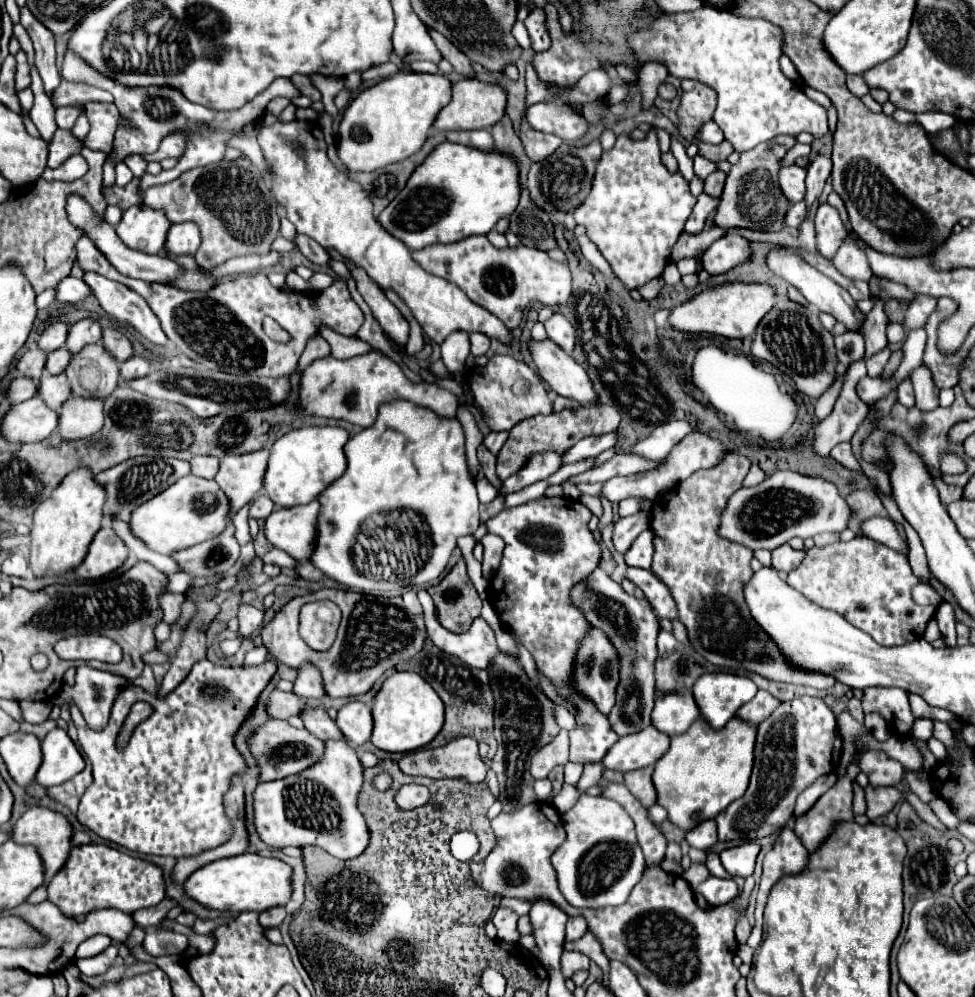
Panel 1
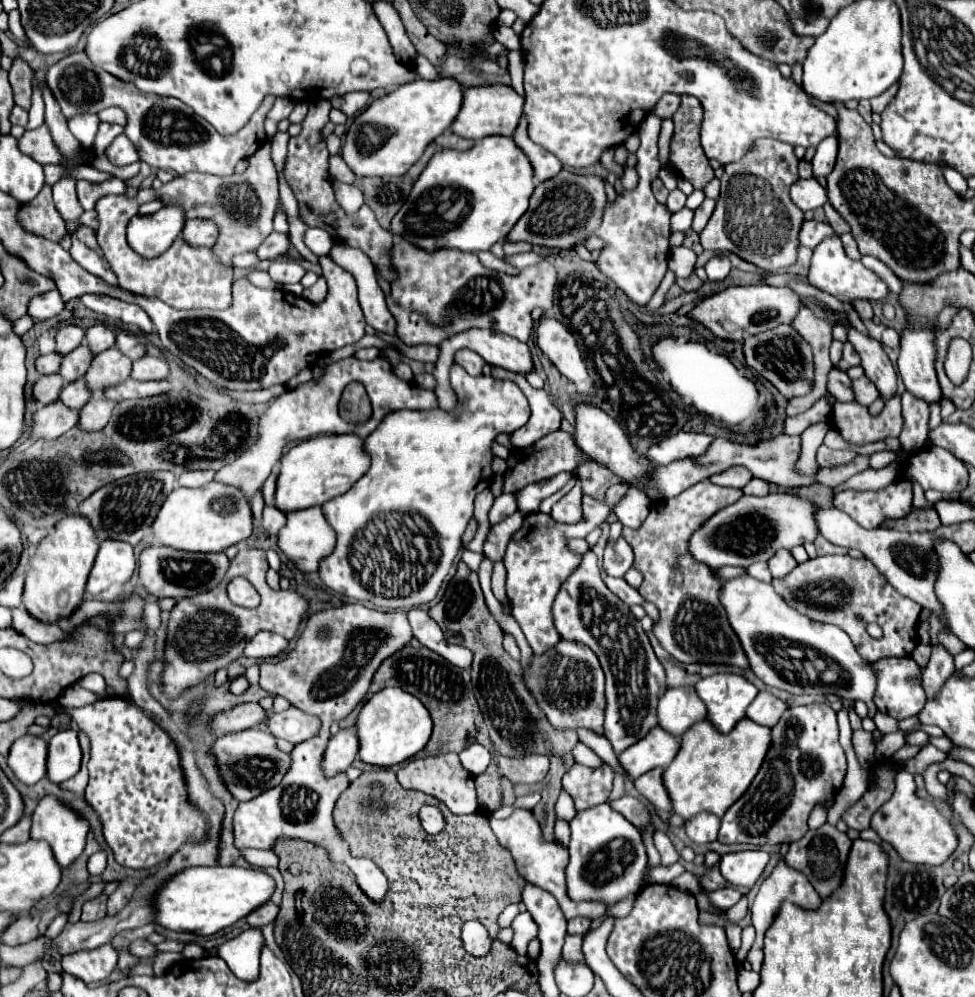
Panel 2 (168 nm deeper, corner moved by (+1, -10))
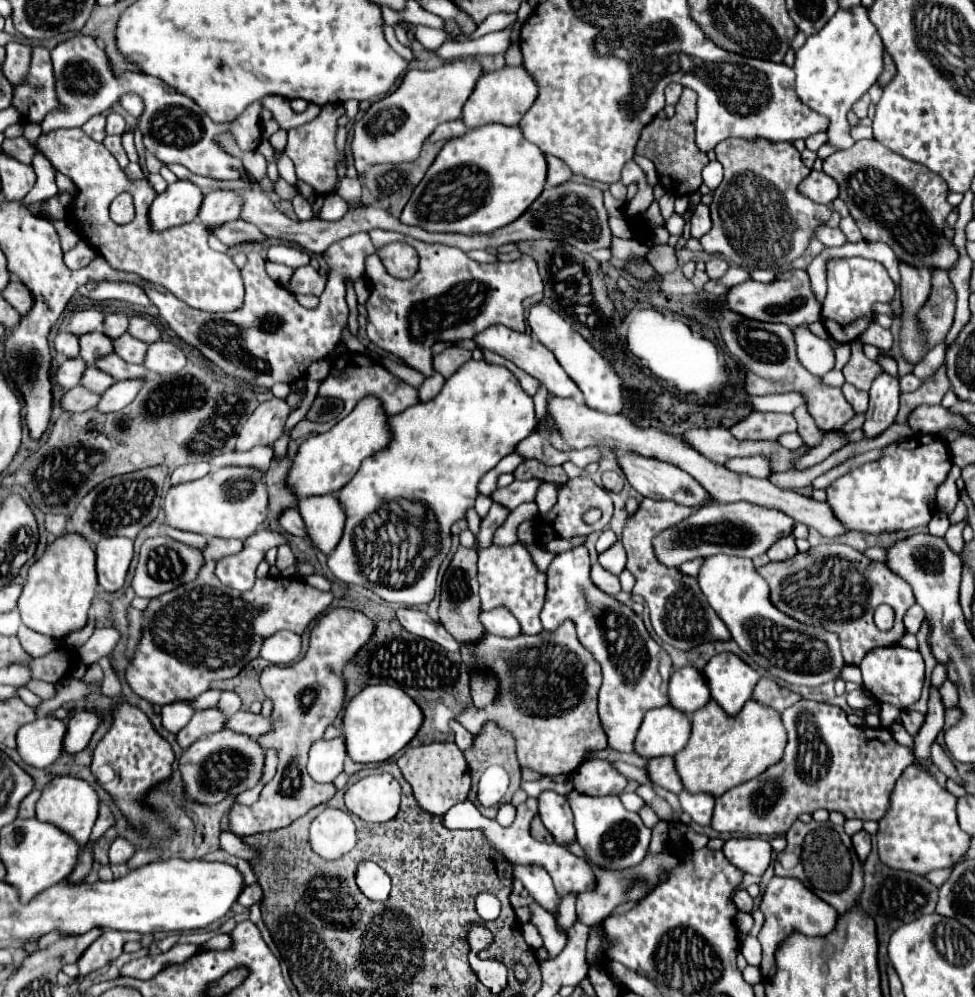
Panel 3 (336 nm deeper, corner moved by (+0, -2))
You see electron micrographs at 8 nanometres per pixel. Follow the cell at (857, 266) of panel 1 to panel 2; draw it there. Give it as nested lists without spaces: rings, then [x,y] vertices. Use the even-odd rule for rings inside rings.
[[[843,234],[841,240],[843,240],[843,248],[845,248],[847,256],[849,256],[851,260],[861,260],[861,254],[859,254],[859,250],[857,250],[857,244],[855,244],[853,236],[851,236],[851,234]]]

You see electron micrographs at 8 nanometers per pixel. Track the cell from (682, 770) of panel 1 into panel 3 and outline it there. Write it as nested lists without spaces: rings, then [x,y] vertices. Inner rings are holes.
[[[710,700],[702,710],[692,714],[692,734],[688,744],[674,756],[676,770],[688,792],[708,792],[722,796],[730,788],[744,784],[770,766],[780,762],[786,746],[786,728],[780,714],[748,700],[736,716],[728,716],[718,702]]]

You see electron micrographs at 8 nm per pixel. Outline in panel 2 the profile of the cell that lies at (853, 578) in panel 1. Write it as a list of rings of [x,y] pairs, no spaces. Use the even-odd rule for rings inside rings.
[[[819,556],[799,564],[793,572],[789,572],[787,578],[775,578],[773,588],[779,596],[785,598],[787,604],[811,620],[843,628],[851,636],[857,652],[867,662],[877,662],[889,656],[909,656],[919,642],[917,622],[921,606],[911,598],[897,594],[897,590],[889,586],[889,580],[867,558]],[[827,588],[833,592],[831,598],[827,598]],[[831,600],[837,604],[829,604]],[[867,622],[877,622],[883,628],[883,636],[873,640],[865,630]]]

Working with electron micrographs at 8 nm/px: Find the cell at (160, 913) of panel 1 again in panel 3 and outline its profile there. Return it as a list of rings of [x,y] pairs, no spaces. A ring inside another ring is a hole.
[[[106,930],[102,932],[96,942],[82,954],[78,960],[80,976],[86,976],[88,972],[94,972],[102,966],[106,966],[112,958],[118,958],[122,954],[122,946],[130,940],[138,940],[138,934],[130,932],[118,932],[118,930]]]

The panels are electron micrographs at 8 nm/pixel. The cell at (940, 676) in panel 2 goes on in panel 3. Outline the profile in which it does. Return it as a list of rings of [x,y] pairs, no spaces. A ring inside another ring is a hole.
[[[930,688],[930,700],[928,700],[928,712],[922,728],[914,736],[914,756],[924,764],[930,760],[930,746],[936,740],[938,732],[944,726],[944,706],[940,700],[938,688]]]

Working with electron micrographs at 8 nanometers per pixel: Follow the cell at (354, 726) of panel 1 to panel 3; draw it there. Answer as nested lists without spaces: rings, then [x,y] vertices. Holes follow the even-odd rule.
[[[344,738],[334,740],[318,740],[310,748],[310,760],[308,760],[308,772],[314,778],[314,782],[330,784],[344,768],[346,760],[346,746]]]

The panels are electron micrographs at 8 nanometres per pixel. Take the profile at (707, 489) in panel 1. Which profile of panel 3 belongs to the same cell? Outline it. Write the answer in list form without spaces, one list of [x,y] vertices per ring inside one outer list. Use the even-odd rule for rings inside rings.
[[[644,498],[638,512],[628,518],[624,534],[622,534],[622,544],[628,554],[626,568],[636,578],[634,594],[640,594],[646,600],[650,608],[650,620],[652,620],[654,632],[660,636],[660,640],[678,650],[690,650],[702,642],[730,638],[726,624],[718,618],[718,614],[710,608],[710,604],[702,596],[696,578],[680,574],[676,568],[666,568],[664,564],[656,560],[654,550],[652,550],[652,538],[658,532],[682,522],[686,516],[690,516],[696,510],[698,508],[686,508],[670,500],[658,502],[658,500]]]

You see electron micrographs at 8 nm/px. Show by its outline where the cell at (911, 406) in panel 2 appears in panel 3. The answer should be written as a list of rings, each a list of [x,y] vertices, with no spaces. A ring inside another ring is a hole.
[[[906,374],[906,376],[900,376],[900,390],[902,392],[914,392],[920,388],[920,380],[914,376],[914,374]]]

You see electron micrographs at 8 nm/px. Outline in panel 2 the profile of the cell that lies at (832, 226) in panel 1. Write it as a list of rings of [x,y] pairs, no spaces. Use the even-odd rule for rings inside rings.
[[[833,234],[833,238],[825,238],[825,242],[817,244],[813,248],[813,258],[811,258],[811,270],[809,270],[809,282],[817,286],[819,290],[831,292],[837,298],[849,302],[853,298],[867,298],[867,300],[883,300],[887,296],[887,286],[873,274],[869,268],[865,268],[861,262],[849,260],[843,246],[841,238]]]

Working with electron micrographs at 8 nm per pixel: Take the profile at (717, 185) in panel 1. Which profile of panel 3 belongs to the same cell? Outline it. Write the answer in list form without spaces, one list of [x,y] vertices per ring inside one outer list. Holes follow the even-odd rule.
[[[704,204],[696,206],[696,212],[690,220],[690,238],[700,240],[708,230],[712,228],[712,220],[710,220],[710,210]]]

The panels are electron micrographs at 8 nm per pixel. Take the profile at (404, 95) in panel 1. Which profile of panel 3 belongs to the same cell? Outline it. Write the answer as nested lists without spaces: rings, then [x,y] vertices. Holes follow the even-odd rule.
[[[472,56],[444,62],[436,70],[408,70],[398,90],[374,102],[354,126],[352,156],[358,176],[374,164],[400,164],[416,160],[424,140],[438,124],[458,120],[462,116],[462,106],[472,94],[482,72],[482,64]]]

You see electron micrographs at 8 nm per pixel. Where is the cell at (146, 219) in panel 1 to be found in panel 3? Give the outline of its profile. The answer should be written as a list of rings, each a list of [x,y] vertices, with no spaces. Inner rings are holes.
[[[176,180],[170,184],[150,208],[150,222],[154,230],[166,230],[172,226],[180,226],[198,216],[202,204],[202,190],[190,180]]]

